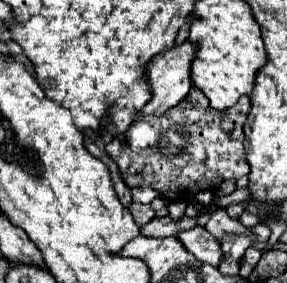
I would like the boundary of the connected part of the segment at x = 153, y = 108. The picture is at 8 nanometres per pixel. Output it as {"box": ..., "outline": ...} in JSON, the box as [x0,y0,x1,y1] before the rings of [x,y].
{"box":[140,41,194,115],"outline":[[[186,41],[178,47],[164,49],[148,63],[146,77],[152,87],[152,99],[140,113],[162,115],[188,95],[188,91],[192,89],[190,69],[194,57],[194,45]]]}

